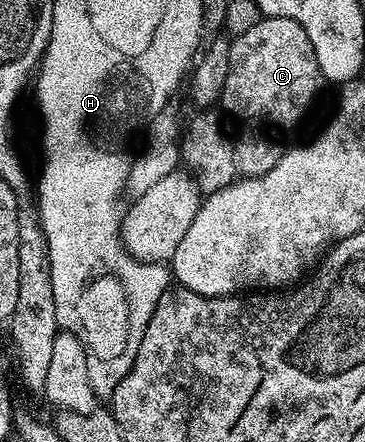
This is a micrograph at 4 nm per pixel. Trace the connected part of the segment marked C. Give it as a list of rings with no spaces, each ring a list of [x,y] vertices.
[[[263,16],[248,31],[231,39],[221,106],[235,118],[295,126],[306,116],[322,86],[325,79],[305,28],[297,20]]]

